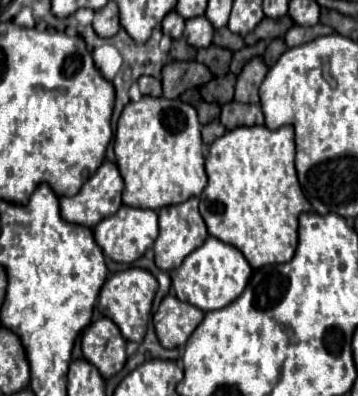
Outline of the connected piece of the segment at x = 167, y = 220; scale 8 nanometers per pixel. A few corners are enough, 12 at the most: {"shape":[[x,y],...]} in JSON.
{"shape":[[197,198],[159,210],[155,264],[173,270],[207,240]]}

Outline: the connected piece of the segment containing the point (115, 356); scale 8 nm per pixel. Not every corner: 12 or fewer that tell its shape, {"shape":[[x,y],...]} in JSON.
{"shape":[[99,318],[85,328],[83,356],[103,378],[125,366],[125,338]]}

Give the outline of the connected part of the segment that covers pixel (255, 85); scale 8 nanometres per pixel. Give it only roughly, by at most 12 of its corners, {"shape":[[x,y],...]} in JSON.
{"shape":[[249,60],[237,78],[235,100],[259,102],[267,64]]}

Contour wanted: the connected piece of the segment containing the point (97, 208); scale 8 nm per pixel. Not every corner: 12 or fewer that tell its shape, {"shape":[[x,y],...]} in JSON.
{"shape":[[105,160],[79,194],[61,196],[67,222],[95,228],[123,200],[123,176]]}

